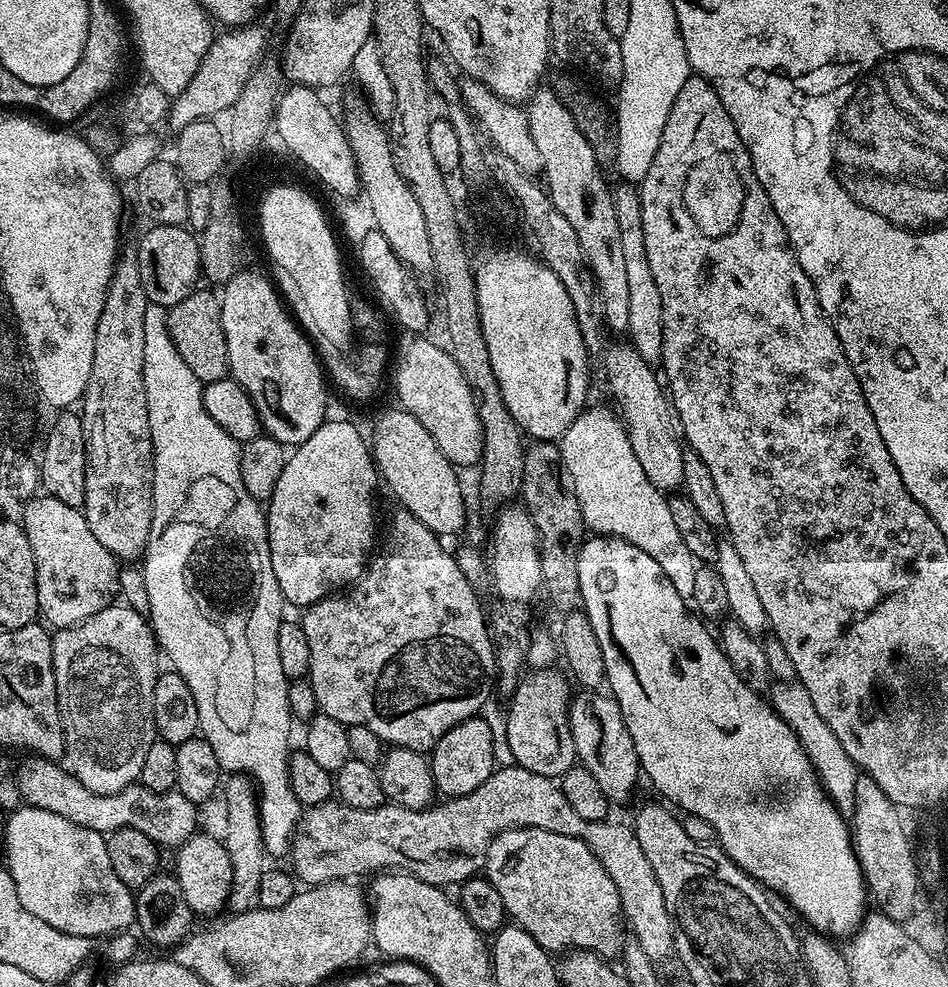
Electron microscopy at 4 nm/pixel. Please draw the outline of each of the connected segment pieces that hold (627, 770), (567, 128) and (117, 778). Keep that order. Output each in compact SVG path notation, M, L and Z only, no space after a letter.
M584 690L581 696L573 695L568 706L570 734L574 738L576 759L594 778L598 786L602 786L602 794L610 802L628 800L636 783L642 780L642 769L638 750L634 746L634 738L624 721L618 702L611 695L599 696L596 690Z
M540 86L528 97L526 111L530 122L531 137L538 146L538 154L542 158L542 177L546 185L548 196L554 202L554 206L564 215L566 222L574 229L574 235L578 238L578 246L582 246L584 261L588 269L592 271L592 277L596 279L596 287L600 289L602 306L604 307L604 323L620 334L627 333L630 322L630 286L626 275L626 261L622 255L622 233L618 231L618 218L614 214L614 202L612 201L613 189L608 188L604 181L605 169L598 162L594 150L590 150L590 142L586 142L586 134L578 130L578 122L566 110L566 106L557 98L551 87Z
M123 602L113 603L90 618L86 618L71 626L61 627L52 637L52 657L54 658L54 686L56 687L56 697L60 707L62 730L64 731L63 759L66 761L68 771L78 778L78 782L82 782L82 786L110 792L117 792L128 787L129 784L139 781L142 762L146 759L146 750L150 750L150 746L158 739L152 699L154 698L154 682L162 671L162 665L159 664L162 656L158 651L156 636L152 633L151 623L149 623L144 614L128 607L127 604Z

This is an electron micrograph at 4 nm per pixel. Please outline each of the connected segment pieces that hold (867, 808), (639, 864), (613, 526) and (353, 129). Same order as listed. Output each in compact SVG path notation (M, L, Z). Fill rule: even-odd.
M859 775L855 784L855 810L852 813L853 845L864 872L865 885L877 902L877 909L896 923L903 923L916 898L914 866L908 848L911 835L906 832L903 816L890 802L874 779Z
M519 766L512 768L497 767L496 771L468 796L454 796L441 802L433 803L426 808L410 810L397 804L383 803L374 810L354 810L348 812L348 840L344 840L344 828L340 828L340 820L328 820L328 812L315 812L313 807L301 815L296 826L296 835L290 845L290 860L300 860L304 864L305 885L318 885L332 881L347 881L355 870L360 876L371 877L385 870L407 872L409 876L417 876L422 882L437 886L459 886L471 880L483 869L486 862L486 850L490 842L507 828L537 828L550 830L550 834L566 834L570 838L578 838L590 846L592 853L602 862L606 874L614 882L620 899L620 911L627 927L636 935L635 943L654 962L660 962L674 952L676 933L672 927L672 919L666 910L666 898L662 898L662 886L658 886L658 878L654 878L654 870L650 870L650 862L646 854L642 854L642 846L638 846L635 827L624 824L612 824L611 819L587 820L581 818L566 802L566 794L560 789L553 777L534 774Z
M585 407L560 437L558 443L563 475L576 497L585 525L593 533L617 536L638 546L638 550L646 550L646 554L662 566L662 574L670 578L674 590L678 590L685 602L691 601L698 562L690 550L686 550L682 534L678 534L678 526L674 526L668 496L659 492L650 478L646 478L634 450L630 450L627 427L609 408Z
M367 107L364 108L350 109L348 117L343 117L342 127L356 159L360 187L367 190L372 197L375 231L384 235L401 262L411 268L413 273L431 273L435 269L434 253L430 250L430 238L426 234L426 217L422 215L422 206L418 206L418 198L414 198L402 174L398 174L398 166L394 166L392 144L388 141L385 125Z

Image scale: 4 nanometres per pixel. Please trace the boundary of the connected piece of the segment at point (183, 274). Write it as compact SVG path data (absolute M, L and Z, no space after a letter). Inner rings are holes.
M158 224L149 229L140 244L135 245L138 274L142 274L142 286L148 303L167 310L196 291L201 283L200 241L187 227L179 224Z

